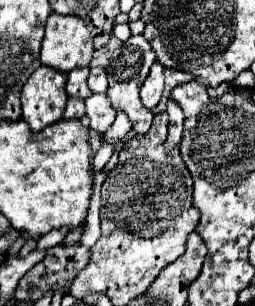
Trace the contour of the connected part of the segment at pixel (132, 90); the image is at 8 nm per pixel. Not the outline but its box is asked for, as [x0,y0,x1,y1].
[105,36,155,134]

